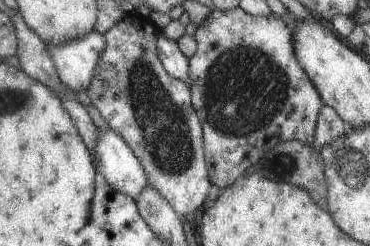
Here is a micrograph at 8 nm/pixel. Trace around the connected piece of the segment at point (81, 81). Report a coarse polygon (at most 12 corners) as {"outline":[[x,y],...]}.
{"outline":[[92,30],[46,42],[62,82],[85,98],[106,48]]}

